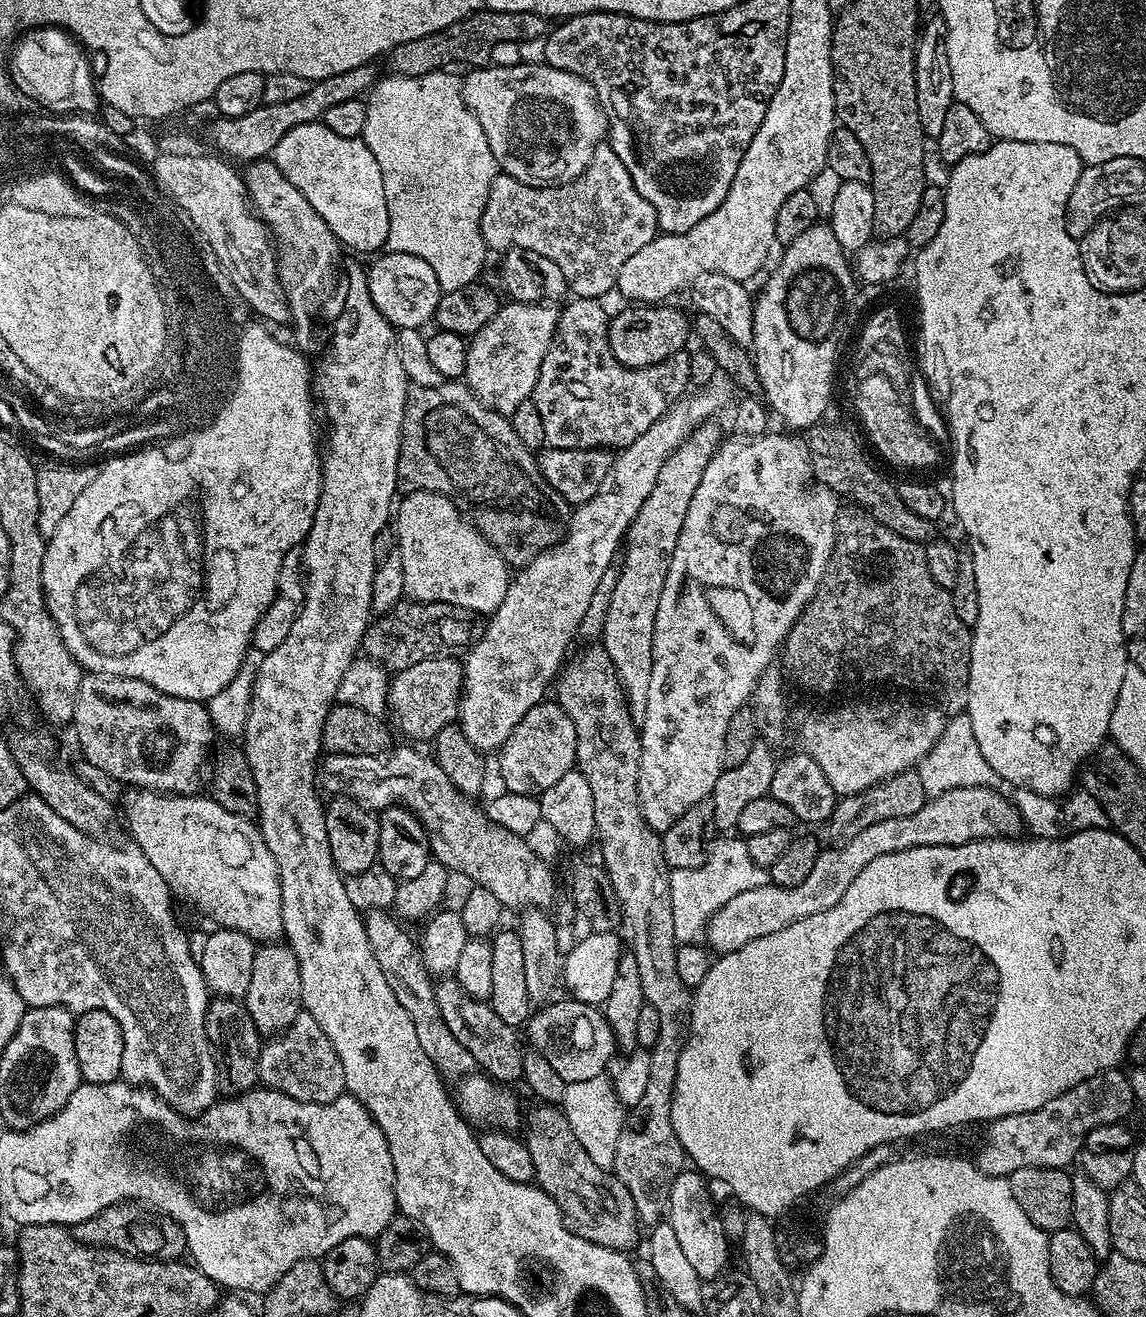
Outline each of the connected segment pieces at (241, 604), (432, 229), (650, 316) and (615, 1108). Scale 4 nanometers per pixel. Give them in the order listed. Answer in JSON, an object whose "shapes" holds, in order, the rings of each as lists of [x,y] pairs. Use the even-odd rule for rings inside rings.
{"shapes":[[[[260,322],[249,323],[243,330],[244,348],[240,348],[240,382],[238,382],[238,391],[236,391],[236,396],[234,398],[230,398],[228,412],[222,413],[220,428],[214,429],[210,434],[211,439],[213,441],[216,440],[216,452],[204,452],[199,456],[199,454],[196,453],[196,450],[192,450],[185,455],[189,455],[185,460],[175,460],[175,458],[172,457],[175,455],[162,454],[166,456],[156,456],[155,447],[144,446],[139,450],[132,450],[127,454],[117,454],[111,457],[111,459],[104,464],[104,469],[102,470],[102,475],[100,475],[99,479],[94,479],[94,482],[90,482],[90,486],[86,486],[86,490],[82,490],[82,494],[78,494],[74,506],[70,506],[70,514],[66,514],[66,518],[62,518],[58,530],[47,541],[44,550],[42,582],[44,583],[44,595],[48,597],[48,609],[54,618],[54,622],[58,626],[60,637],[64,639],[66,650],[70,650],[70,654],[77,660],[85,673],[94,676],[117,676],[118,678],[141,680],[150,686],[154,686],[158,691],[167,696],[186,698],[187,700],[198,700],[201,702],[206,702],[210,698],[214,698],[214,694],[218,694],[218,690],[230,686],[230,682],[239,674],[242,662],[244,661],[245,655],[252,642],[252,631],[256,629],[256,624],[262,618],[262,614],[266,614],[266,610],[272,604],[272,599],[276,597],[276,583],[278,582],[280,565],[283,564],[284,557],[289,555],[290,550],[295,549],[292,547],[294,547],[296,543],[297,547],[297,545],[307,537],[308,530],[312,527],[312,517],[315,516],[316,508],[320,504],[320,494],[322,491],[322,448],[321,445],[320,448],[316,445],[316,416],[312,413],[312,400],[314,404],[313,369],[308,369],[307,362],[295,352],[294,349],[296,348],[293,347],[291,343],[288,343],[289,345],[283,344],[278,337],[271,336],[267,330],[269,331],[269,329]]],[[[451,71],[431,72],[421,76],[397,76],[389,75],[389,80],[381,79],[367,93],[366,103],[366,126],[364,127],[363,140],[368,143],[370,154],[374,154],[376,164],[380,167],[380,173],[384,179],[384,189],[386,190],[386,206],[390,214],[390,230],[388,231],[388,252],[401,252],[402,254],[414,254],[430,264],[430,270],[434,270],[434,278],[438,278],[441,293],[461,292],[463,288],[477,283],[481,279],[480,271],[484,268],[484,263],[490,257],[490,249],[482,236],[482,218],[484,208],[488,204],[488,195],[492,192],[492,183],[496,180],[498,169],[494,154],[490,154],[490,142],[486,142],[486,134],[482,131],[482,122],[468,109],[464,101],[464,85],[461,77]]],[[[624,306],[608,321],[610,350],[618,362],[627,368],[649,368],[685,347],[690,336],[690,320],[676,308],[668,306]]],[[[603,1075],[565,1083],[562,1107],[574,1136],[578,1142],[582,1142],[582,1150],[590,1154],[594,1166],[611,1170],[614,1166],[614,1150],[618,1147],[618,1134],[622,1134],[626,1119],[625,1109],[612,1088],[611,1079]]]]}

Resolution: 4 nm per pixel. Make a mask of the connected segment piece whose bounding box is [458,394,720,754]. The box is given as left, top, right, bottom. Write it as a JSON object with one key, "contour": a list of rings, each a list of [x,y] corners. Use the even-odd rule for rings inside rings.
{"contour":[[[688,394],[677,400],[665,416],[658,418],[658,422],[654,422],[654,426],[650,426],[650,430],[642,434],[642,438],[634,438],[630,446],[615,453],[612,466],[608,469],[608,477],[604,479],[600,491],[571,513],[568,530],[562,540],[538,554],[517,571],[520,572],[517,576],[515,573],[511,577],[506,598],[500,603],[498,610],[491,613],[489,620],[492,621],[489,622],[484,637],[480,641],[477,639],[467,649],[468,661],[463,661],[462,664],[464,697],[461,695],[458,700],[458,727],[481,753],[495,753],[506,742],[506,738],[510,738],[510,734],[522,722],[524,715],[545,699],[544,691],[547,688],[549,691],[550,685],[557,679],[566,660],[564,651],[567,650],[576,627],[583,622],[584,615],[592,604],[592,595],[599,590],[612,559],[615,556],[617,559],[632,521],[640,513],[644,500],[650,498],[658,482],[662,466],[672,457],[673,452],[697,431],[696,424],[715,414],[716,407],[720,404],[718,397],[692,395]]]}

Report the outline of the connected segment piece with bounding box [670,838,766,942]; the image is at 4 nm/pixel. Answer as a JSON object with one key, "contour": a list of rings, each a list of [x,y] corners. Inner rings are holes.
{"contour":[[[743,839],[720,840],[711,845],[704,862],[697,868],[673,868],[670,872],[674,934],[677,941],[692,942],[705,929],[712,915],[723,904],[746,890],[765,887],[766,872],[750,858],[750,850]]]}

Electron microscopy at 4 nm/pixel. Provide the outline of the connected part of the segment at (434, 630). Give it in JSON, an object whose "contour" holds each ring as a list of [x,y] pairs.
{"contour":[[[400,602],[395,608],[392,608],[384,615],[377,615],[369,623],[368,630],[364,633],[364,642],[362,645],[363,651],[369,659],[379,665],[383,665],[388,670],[399,670],[414,666],[419,660],[435,657],[437,654],[440,654],[443,648],[460,647],[461,650],[464,650],[469,647],[473,636],[472,628],[466,621],[459,620],[456,616],[440,616],[440,611],[442,611],[440,604],[430,604],[427,602],[408,603],[412,604]]]}

